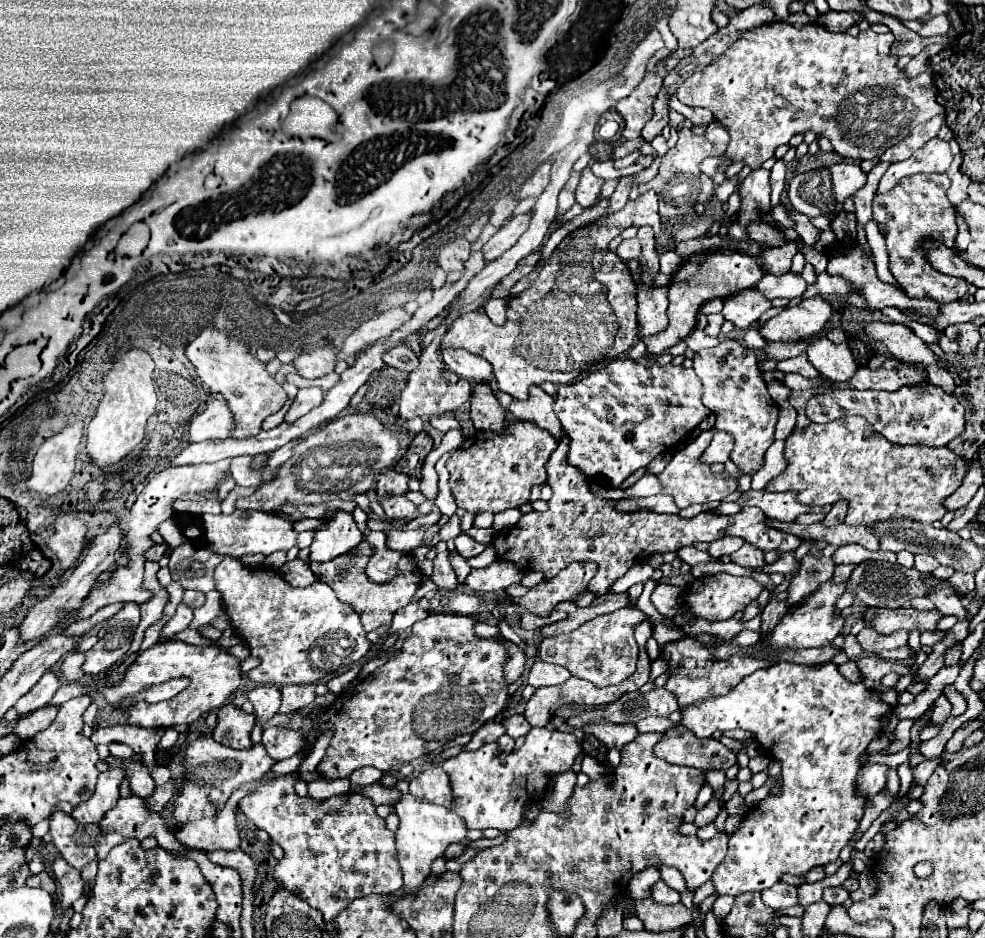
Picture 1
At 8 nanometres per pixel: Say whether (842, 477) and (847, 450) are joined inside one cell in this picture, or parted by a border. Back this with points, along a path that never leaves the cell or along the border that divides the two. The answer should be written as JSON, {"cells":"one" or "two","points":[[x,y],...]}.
{"cells":"one","points":[[841,452]]}

